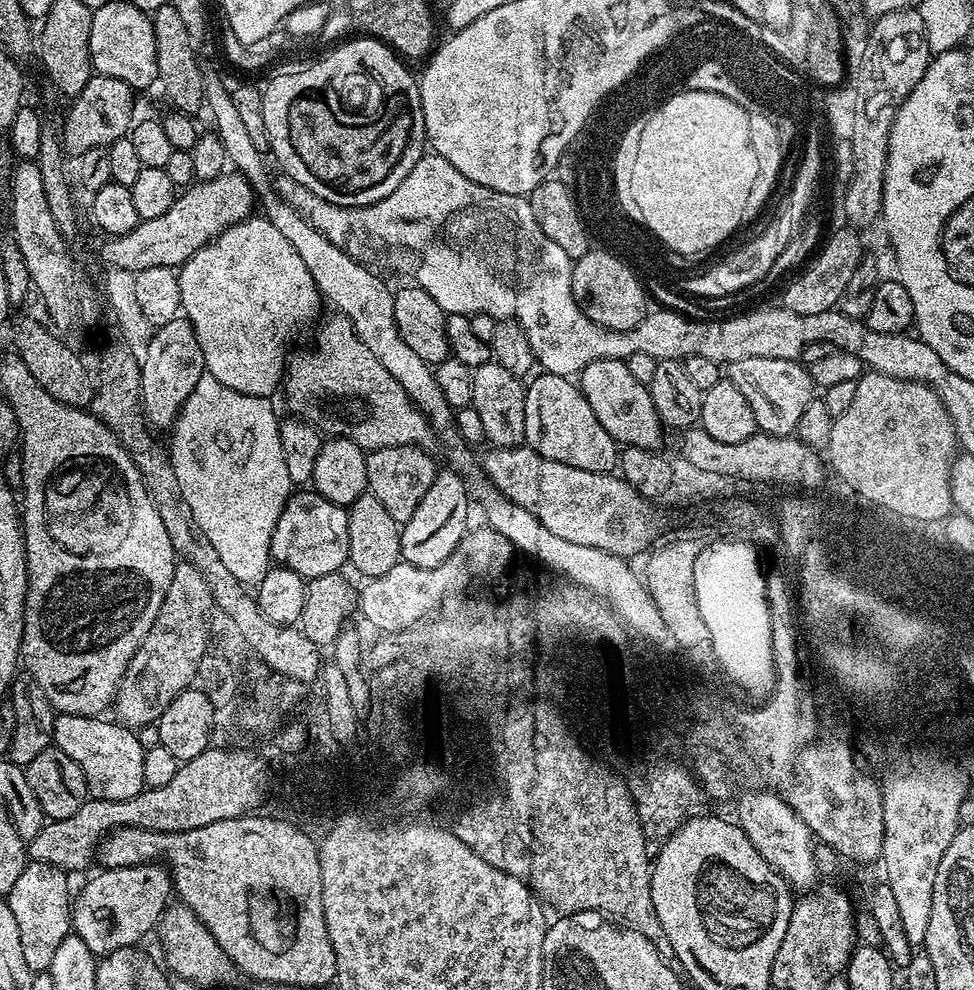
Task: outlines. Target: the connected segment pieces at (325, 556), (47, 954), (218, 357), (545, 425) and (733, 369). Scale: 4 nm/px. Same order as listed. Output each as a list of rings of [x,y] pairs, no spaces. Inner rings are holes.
[[[315,490],[297,491],[289,496],[284,509],[278,514],[268,546],[271,559],[277,565],[294,570],[305,581],[322,574],[340,572],[348,564],[350,538],[347,525],[347,507],[322,498]]]
[[[33,860],[25,863],[18,882],[6,897],[10,914],[18,922],[18,938],[22,938],[22,955],[26,957],[26,966],[33,974],[47,972],[50,962],[54,962],[54,950],[72,932],[70,896],[68,900],[69,873],[55,868],[46,862]]]
[[[253,214],[247,220],[230,226],[225,232],[215,236],[206,246],[199,248],[185,264],[180,265],[178,277],[180,279],[180,307],[183,315],[194,326],[194,334],[198,338],[198,346],[202,350],[202,358],[204,359],[207,375],[213,376],[218,382],[222,382],[222,386],[230,386],[230,390],[238,390],[238,394],[271,397],[273,395],[272,391],[275,388],[277,391],[281,387],[284,378],[286,357],[290,352],[288,343],[295,338],[296,331],[303,324],[310,323],[309,325],[311,325],[321,315],[321,313],[319,314],[320,302],[322,303],[320,290],[315,285],[314,278],[310,276],[310,271],[306,268],[305,263],[302,262],[301,255],[294,250],[294,246],[290,244],[286,235],[280,234],[277,227],[272,226],[262,215]]]
[[[540,374],[524,393],[526,402],[527,447],[542,458],[578,466],[578,470],[611,473],[618,464],[618,445],[612,435],[594,418],[590,402],[580,393],[579,387],[567,376]]]
[[[738,358],[738,362],[727,365],[726,376],[750,402],[757,429],[770,436],[792,436],[798,418],[802,418],[806,406],[814,399],[812,376],[799,359]]]

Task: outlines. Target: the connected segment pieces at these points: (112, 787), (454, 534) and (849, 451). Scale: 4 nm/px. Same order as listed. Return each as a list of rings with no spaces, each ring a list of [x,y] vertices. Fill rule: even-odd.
[[[59,713],[54,722],[52,743],[62,754],[67,754],[82,770],[89,797],[98,800],[125,800],[144,791],[142,762],[145,748],[138,742],[135,731],[115,719],[100,716],[79,716]]]
[[[455,470],[437,471],[434,482],[426,490],[425,497],[418,502],[414,514],[401,527],[401,559],[419,569],[433,569],[440,566],[460,544],[468,530],[468,504],[470,497],[464,484],[464,477]]]
[[[868,370],[856,381],[854,399],[850,407],[834,419],[826,456],[832,459],[832,468],[861,496],[888,512],[893,517],[907,516],[919,521],[940,522],[953,511],[952,461],[958,455],[956,431],[950,414],[929,384],[913,380],[890,378],[886,374]]]

